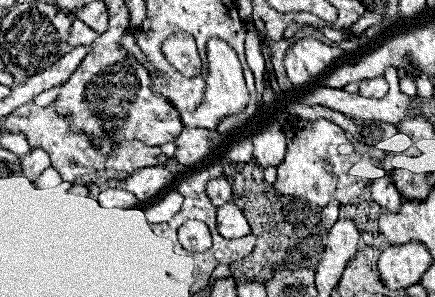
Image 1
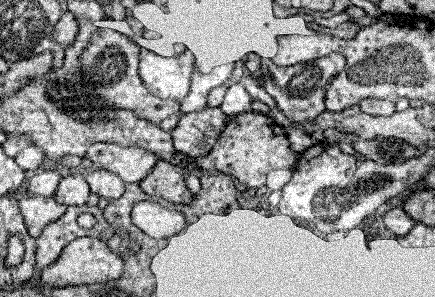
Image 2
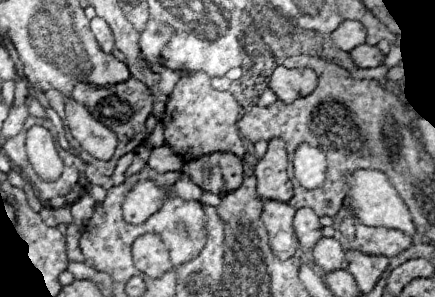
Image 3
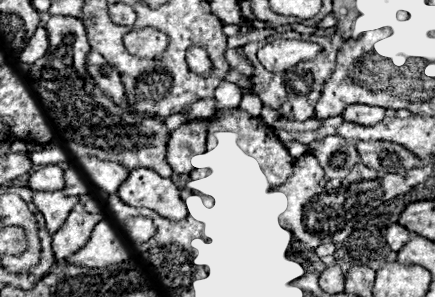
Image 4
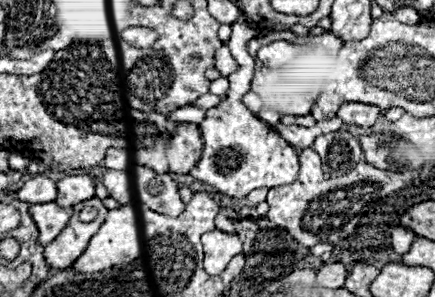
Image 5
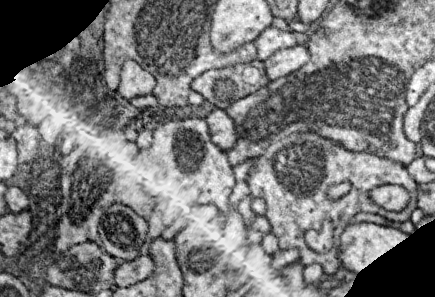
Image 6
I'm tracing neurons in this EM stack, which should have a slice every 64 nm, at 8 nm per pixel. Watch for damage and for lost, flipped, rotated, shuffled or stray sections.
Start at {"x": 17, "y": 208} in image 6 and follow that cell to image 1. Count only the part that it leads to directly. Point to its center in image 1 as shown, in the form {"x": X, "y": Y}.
{"x": 384, "y": 193}

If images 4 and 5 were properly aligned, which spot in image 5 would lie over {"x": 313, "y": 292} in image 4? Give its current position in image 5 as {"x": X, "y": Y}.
{"x": 309, "y": 289}

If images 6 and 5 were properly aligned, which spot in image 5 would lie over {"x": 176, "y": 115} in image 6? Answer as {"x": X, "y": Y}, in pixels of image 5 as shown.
{"x": 214, "y": 196}

